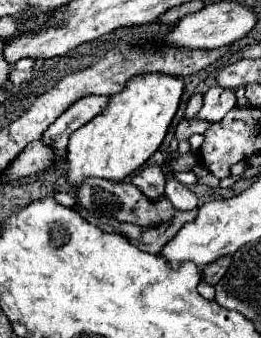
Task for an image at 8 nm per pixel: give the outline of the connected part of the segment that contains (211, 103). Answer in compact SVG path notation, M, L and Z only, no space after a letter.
M211 88L207 94L205 94L205 104L203 104L203 110L199 110L199 114L195 114L193 118L187 118L185 120L211 120L211 122L217 122L223 118L223 114L227 114L231 108L235 108L237 104L237 96L235 96L235 90L229 90L229 88Z

